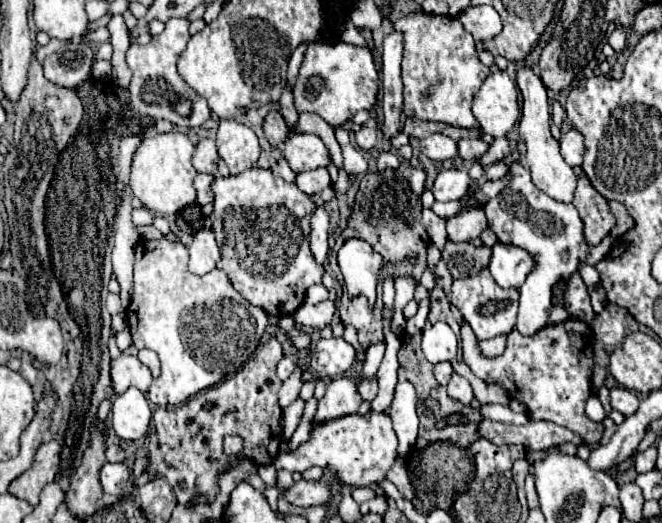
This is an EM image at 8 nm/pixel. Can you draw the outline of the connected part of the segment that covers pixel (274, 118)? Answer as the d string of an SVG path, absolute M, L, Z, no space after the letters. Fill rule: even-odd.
M268 111L268 115L264 117L262 127L264 127L264 135L266 135L266 139L272 147L280 147L288 139L290 127L286 125L280 111Z

